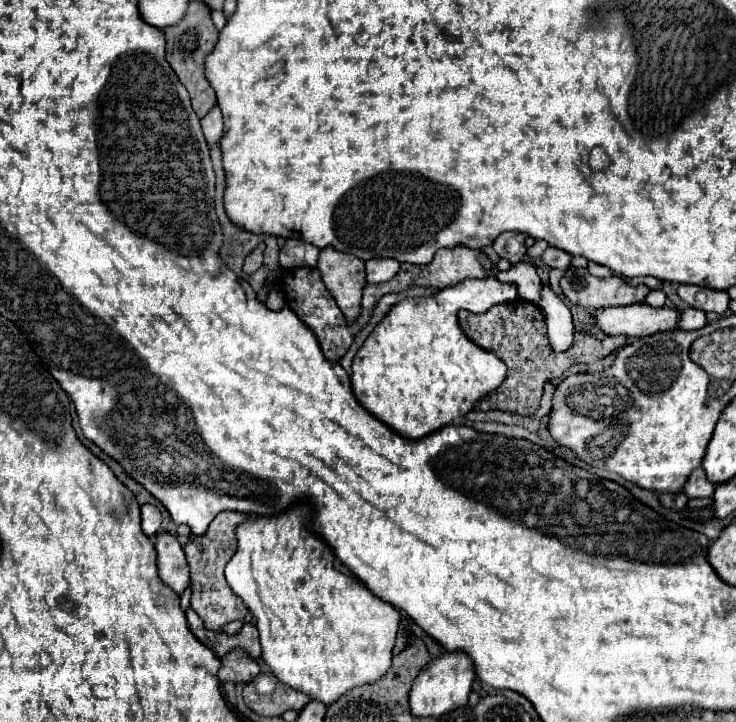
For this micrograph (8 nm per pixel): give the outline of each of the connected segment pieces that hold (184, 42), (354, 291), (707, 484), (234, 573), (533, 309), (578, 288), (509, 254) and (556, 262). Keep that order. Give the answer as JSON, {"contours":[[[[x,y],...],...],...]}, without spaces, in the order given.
{"contours":[[[[191,2],[185,18],[175,26],[165,28],[163,32],[165,32],[165,38],[167,38],[167,60],[169,60],[171,68],[175,70],[175,74],[179,76],[181,84],[189,90],[193,110],[197,112],[199,118],[203,118],[217,104],[215,90],[211,88],[211,84],[205,76],[205,58],[213,52],[213,48],[217,44],[217,38],[219,38],[219,32],[215,30],[213,20],[211,20],[211,12],[205,4]]],[[[327,246],[319,254],[317,268],[347,320],[355,320],[359,316],[359,300],[365,284],[365,264],[351,254]]],[[[697,468],[695,472],[691,472],[691,476],[685,484],[685,494],[689,498],[709,498],[709,496],[713,496],[713,490],[715,490],[715,486],[711,480],[705,478],[703,468]]],[[[295,502],[277,516],[249,516],[235,530],[237,552],[225,568],[225,578],[255,618],[261,634],[261,658],[271,672],[285,686],[329,706],[351,692],[351,688],[375,684],[389,672],[401,614],[399,608],[371,594],[367,586],[335,570],[331,546],[311,530],[313,516],[315,510],[307,502]]],[[[521,298],[509,304],[497,304],[489,308],[485,314],[473,314],[473,312],[461,310],[459,326],[469,340],[473,340],[483,350],[495,352],[495,356],[501,358],[507,366],[507,378],[503,380],[501,388],[481,398],[481,402],[475,404],[475,410],[505,410],[505,412],[517,412],[523,416],[537,410],[539,398],[543,394],[543,384],[547,380],[563,376],[563,372],[577,362],[591,364],[627,344],[625,336],[597,338],[595,334],[587,332],[583,324],[577,324],[573,346],[567,352],[557,354],[551,348],[549,338],[547,338],[547,324],[545,324],[543,310],[537,304],[521,300]]],[[[569,266],[561,278],[561,290],[571,304],[579,304],[589,310],[603,310],[609,306],[629,306],[645,302],[649,288],[631,286],[619,276],[595,278],[587,268]]],[[[505,232],[501,234],[495,242],[493,242],[493,250],[509,260],[511,264],[517,264],[523,260],[523,256],[527,254],[527,248],[525,248],[525,236],[523,234],[517,234],[517,232]]],[[[549,246],[549,248],[543,252],[541,260],[543,260],[549,268],[561,268],[561,270],[565,270],[565,268],[569,266],[569,262],[571,262],[571,254],[567,254],[567,252],[559,250],[559,248]]]]}

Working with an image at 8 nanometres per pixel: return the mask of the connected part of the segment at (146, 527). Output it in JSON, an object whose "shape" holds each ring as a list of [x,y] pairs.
{"shape":[[[143,504],[141,506],[141,524],[143,524],[143,532],[147,536],[157,534],[157,530],[161,528],[161,512],[153,504]]]}

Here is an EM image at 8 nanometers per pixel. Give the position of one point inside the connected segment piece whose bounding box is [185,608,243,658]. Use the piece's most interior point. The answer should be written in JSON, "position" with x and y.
{"position":[220,643]}

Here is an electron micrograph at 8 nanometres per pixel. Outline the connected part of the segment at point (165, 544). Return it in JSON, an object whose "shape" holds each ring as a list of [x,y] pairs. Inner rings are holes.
{"shape":[[[163,532],[157,536],[155,550],[157,550],[157,566],[161,580],[167,586],[171,586],[177,594],[181,594],[189,586],[189,564],[183,546],[179,544],[177,536]]]}

